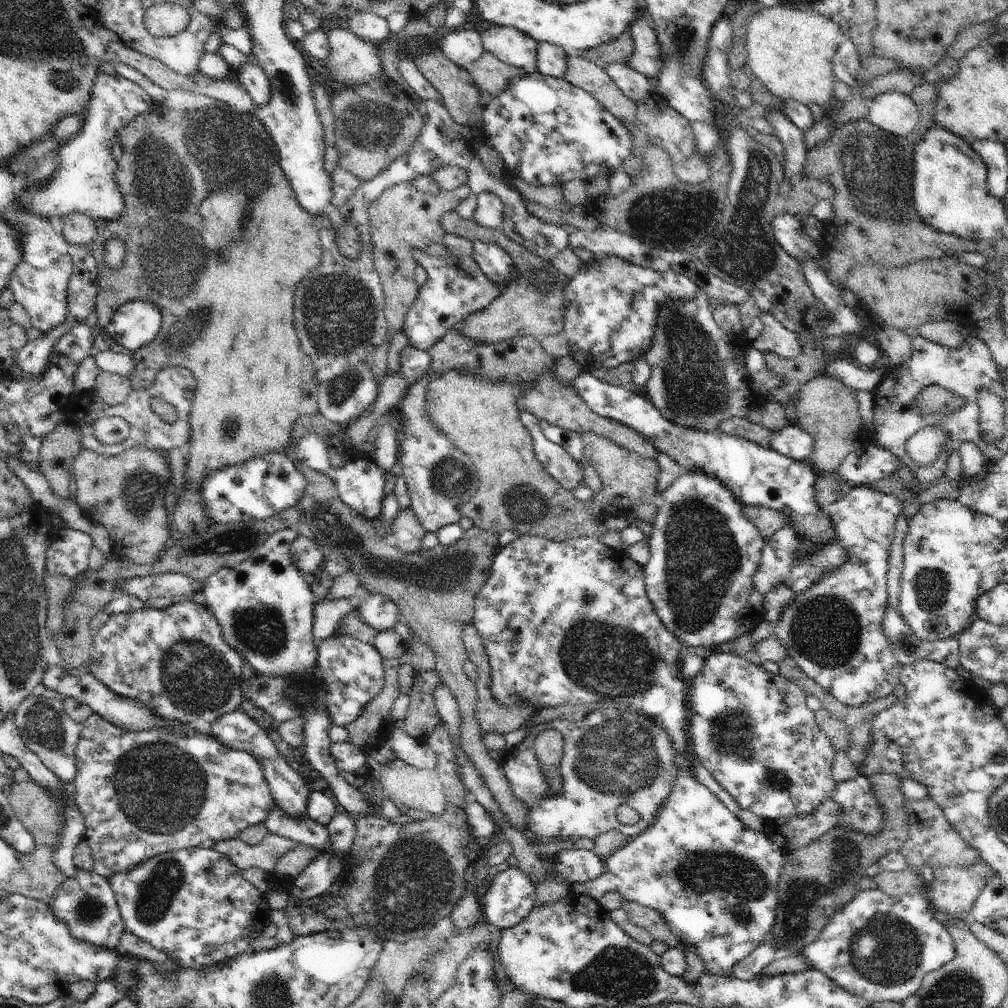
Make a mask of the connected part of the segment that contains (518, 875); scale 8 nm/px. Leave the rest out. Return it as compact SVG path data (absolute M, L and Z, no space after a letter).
M510 867L494 877L486 894L479 901L483 906L484 920L505 931L524 920L537 906L537 890L535 884L518 867Z

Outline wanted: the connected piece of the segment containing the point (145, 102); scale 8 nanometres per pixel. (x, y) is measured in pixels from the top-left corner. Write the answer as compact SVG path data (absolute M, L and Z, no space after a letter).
M100 71L91 90L90 106L86 110L87 118L83 122L80 134L59 148L57 152L60 159L59 167L53 172L49 181L43 187L34 185L20 193L17 198L17 206L32 215L37 214L48 220L50 220L50 216L60 216L63 219L72 213L80 213L91 218L97 224L98 221L119 221L123 217L125 200L116 180L115 172L118 165L112 154L112 138L137 116L148 113L154 106L152 97L135 82L130 82L118 74L109 76Z

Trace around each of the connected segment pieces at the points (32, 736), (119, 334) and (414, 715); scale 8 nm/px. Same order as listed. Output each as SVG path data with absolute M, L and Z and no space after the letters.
M32 694L21 702L15 714L15 725L24 744L64 783L73 783L77 773L75 750L80 740L83 724L74 722L64 710L63 702L45 699Z
M135 299L115 311L106 331L124 348L134 352L156 338L162 323L163 315L152 301Z
M439 672L417 673L409 690L410 708L403 729L415 739L423 740L442 724L436 701L435 690L442 684Z

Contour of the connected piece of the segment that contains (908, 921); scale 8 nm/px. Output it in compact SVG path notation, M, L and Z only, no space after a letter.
M878 888L860 891L852 902L835 912L819 937L812 944L806 945L800 954L812 964L810 967L821 970L838 986L865 998L869 1003L878 1001L903 1003L920 988L923 978L928 973L943 967L956 954L952 935L938 914L932 913L929 903L924 891L901 897L889 897Z

